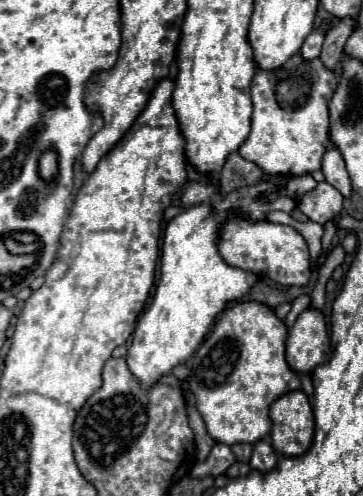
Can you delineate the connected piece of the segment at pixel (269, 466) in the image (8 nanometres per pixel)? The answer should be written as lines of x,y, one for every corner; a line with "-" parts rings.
261,440
261,442
257,442
255,448
253,448
253,456
251,456
251,462
249,462
249,464
251,464
253,470
271,472
271,470
275,468
277,460
279,460
279,456
277,456
277,452
271,448
271,444
265,442
265,440

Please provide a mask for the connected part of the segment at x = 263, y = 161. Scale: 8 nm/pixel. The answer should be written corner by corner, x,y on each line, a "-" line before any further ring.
299,52
293,54
279,70
267,72
257,70
253,84
251,84
251,100
253,100
253,118
251,118
251,132
247,140
241,144
239,154
255,162
263,172
267,174
293,174
293,176
305,176
321,168
323,154
329,146
329,110
327,104
331,100
331,94
337,86
337,80
329,68
319,58
305,60

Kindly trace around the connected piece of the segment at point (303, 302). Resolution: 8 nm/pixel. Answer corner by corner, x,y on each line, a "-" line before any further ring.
301,296
301,298
297,298
297,300
293,302
291,312
289,312
289,314
287,314
287,318
285,318
285,326
287,326
287,328
291,328
291,326
293,326
293,322
295,322
295,318
297,318
303,310
307,310
307,308
309,308
309,302
311,302
311,298
309,298
309,296

